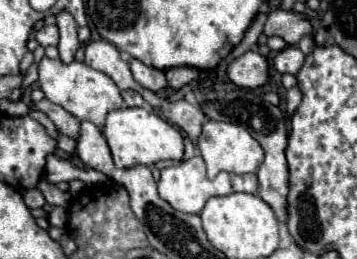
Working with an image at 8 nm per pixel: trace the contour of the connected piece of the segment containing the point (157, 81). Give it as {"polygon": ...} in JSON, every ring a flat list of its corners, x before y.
{"polygon":[[131,59,129,67,131,67,131,73,133,73,135,81,141,87,145,87,149,91,161,91,161,89,167,87,167,79,165,79,163,71,155,69,155,67,149,67,149,65,145,65,145,63,137,61,137,59]]}

